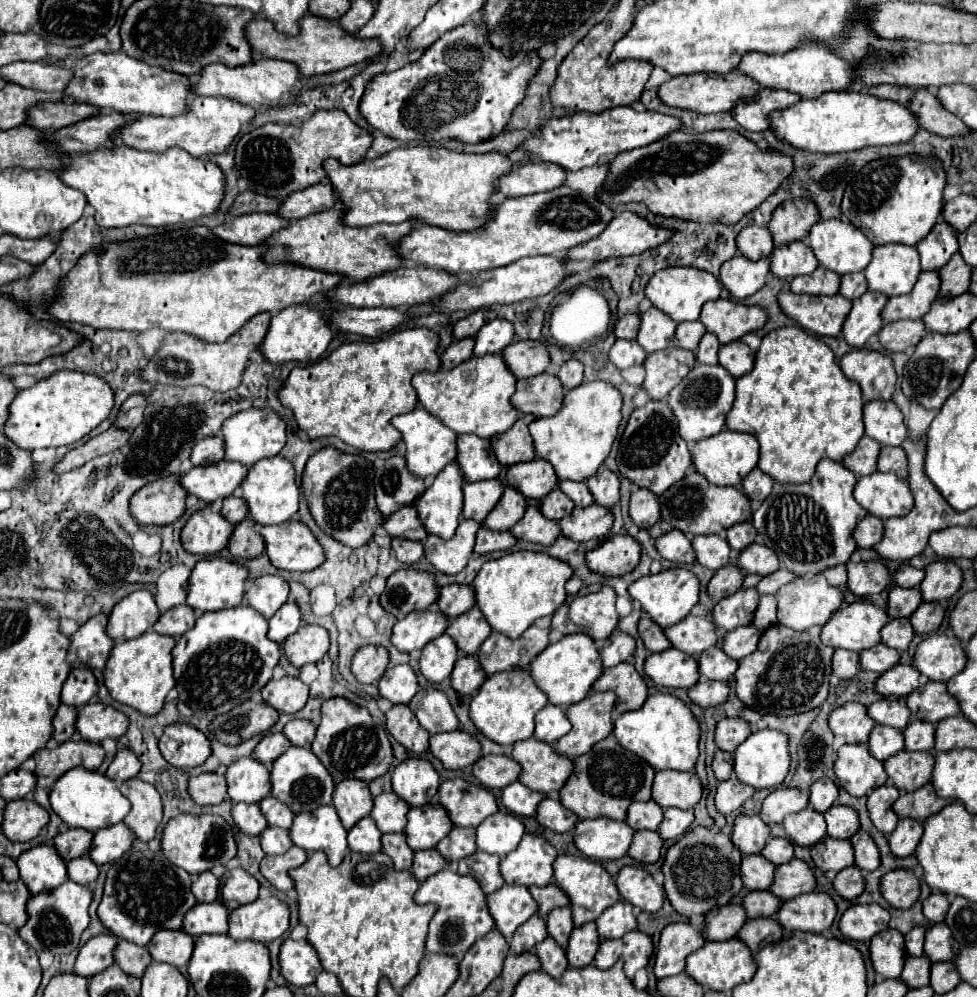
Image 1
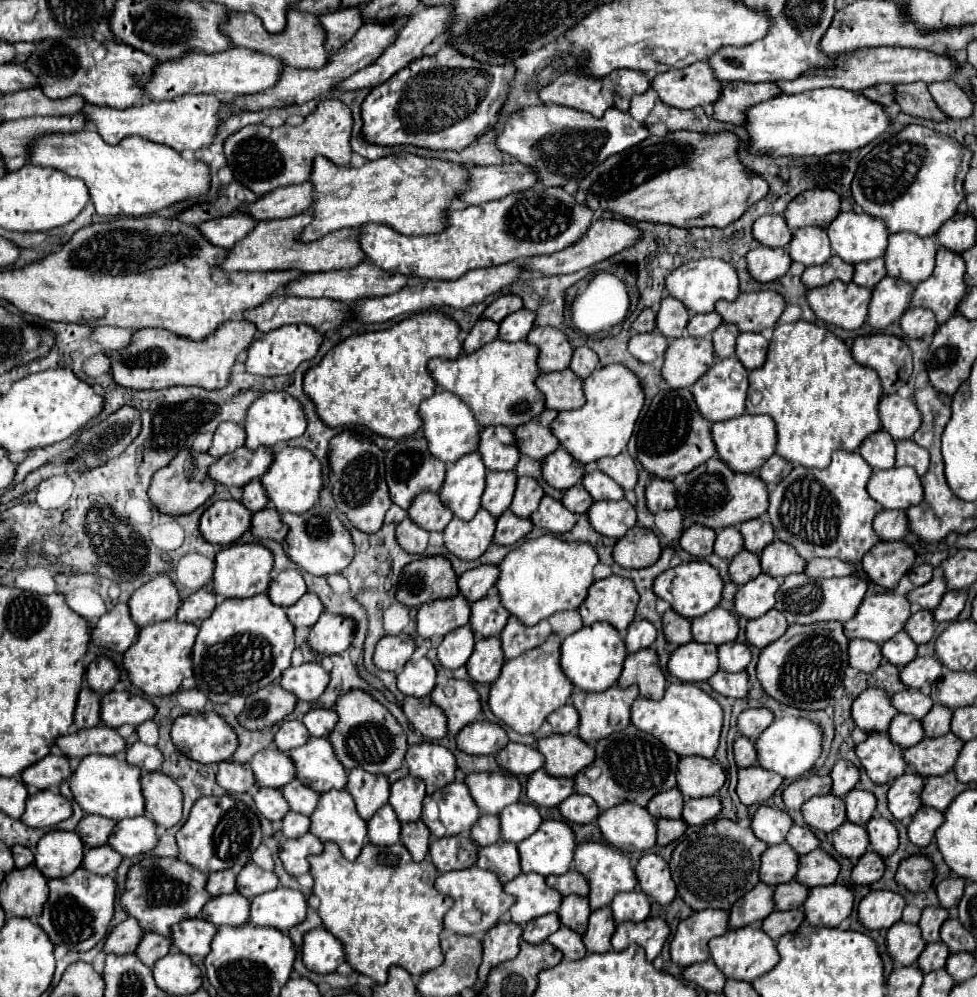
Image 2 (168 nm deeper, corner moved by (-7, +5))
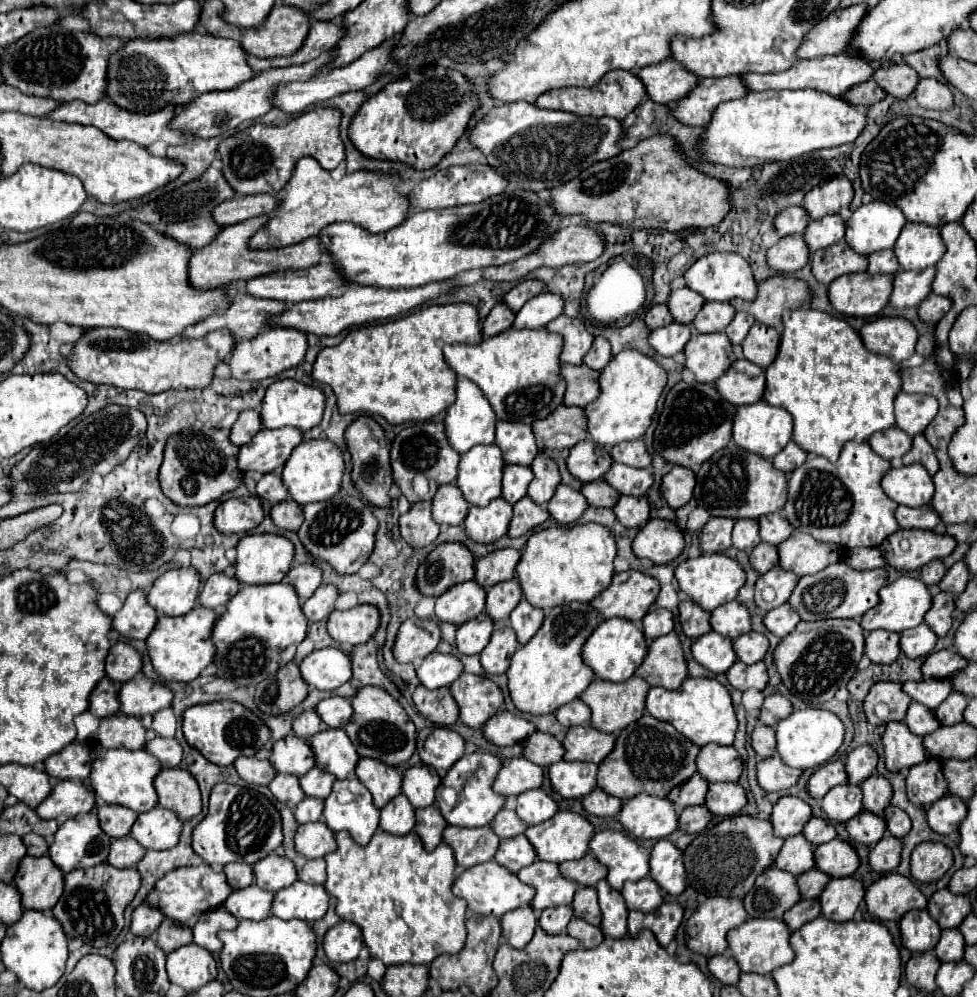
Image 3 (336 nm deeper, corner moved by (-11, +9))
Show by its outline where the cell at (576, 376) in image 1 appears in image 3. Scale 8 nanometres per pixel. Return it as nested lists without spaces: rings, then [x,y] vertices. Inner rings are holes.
[[[596,337],[590,351],[584,355],[584,365],[588,365],[590,369],[600,371],[602,367],[606,367],[606,363],[612,359],[610,353],[610,343],[604,337]]]

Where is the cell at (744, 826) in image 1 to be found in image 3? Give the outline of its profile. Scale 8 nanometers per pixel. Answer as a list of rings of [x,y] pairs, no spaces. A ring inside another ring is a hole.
[[[780,797],[770,815],[774,835],[782,839],[798,835],[808,819],[810,819],[810,805],[798,797]]]

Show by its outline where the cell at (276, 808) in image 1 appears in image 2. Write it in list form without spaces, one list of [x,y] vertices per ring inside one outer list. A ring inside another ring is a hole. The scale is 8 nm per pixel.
[[[298,779],[284,785],[282,791],[284,791],[284,797],[290,803],[290,809],[300,811],[304,815],[312,815],[314,807],[318,805],[318,799],[320,799],[318,791],[314,791],[312,787],[306,787],[304,783],[298,783]]]

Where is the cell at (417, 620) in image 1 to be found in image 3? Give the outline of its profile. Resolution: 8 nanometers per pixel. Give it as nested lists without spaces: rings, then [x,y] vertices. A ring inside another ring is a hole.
[[[466,581],[450,587],[444,595],[440,595],[436,599],[434,613],[438,621],[446,621],[458,627],[484,611],[484,597],[486,591],[478,583]]]

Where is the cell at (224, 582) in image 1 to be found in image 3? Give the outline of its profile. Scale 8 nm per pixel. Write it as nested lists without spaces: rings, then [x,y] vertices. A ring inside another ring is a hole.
[[[246,535],[236,545],[234,577],[242,585],[278,583],[286,577],[294,557],[294,545],[282,535]]]

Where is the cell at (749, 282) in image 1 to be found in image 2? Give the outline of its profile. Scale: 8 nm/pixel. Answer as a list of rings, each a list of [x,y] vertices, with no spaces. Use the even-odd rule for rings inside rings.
[[[758,247],[748,253],[748,271],[750,275],[760,281],[768,283],[778,277],[784,277],[792,265],[792,259],[786,249],[770,249],[770,247]]]

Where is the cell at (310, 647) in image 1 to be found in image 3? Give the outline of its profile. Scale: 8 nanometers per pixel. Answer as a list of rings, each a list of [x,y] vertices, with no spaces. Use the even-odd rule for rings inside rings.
[[[356,605],[348,611],[332,611],[328,617],[328,633],[336,643],[358,645],[372,639],[378,629],[380,613],[372,605]]]

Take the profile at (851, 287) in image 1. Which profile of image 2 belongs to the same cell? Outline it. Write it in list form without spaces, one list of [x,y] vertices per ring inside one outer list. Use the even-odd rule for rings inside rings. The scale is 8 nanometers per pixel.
[[[882,257],[872,259],[872,261],[862,261],[862,263],[856,265],[856,271],[854,271],[854,283],[856,285],[874,289],[876,283],[882,277],[886,277],[886,267],[884,267],[884,259]]]

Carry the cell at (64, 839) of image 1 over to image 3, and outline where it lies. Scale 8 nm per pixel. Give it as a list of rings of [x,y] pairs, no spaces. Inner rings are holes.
[[[106,805],[98,807],[100,827],[112,839],[126,837],[130,833],[130,827],[134,825],[136,817],[138,817],[138,813],[126,811],[126,807],[106,807]]]

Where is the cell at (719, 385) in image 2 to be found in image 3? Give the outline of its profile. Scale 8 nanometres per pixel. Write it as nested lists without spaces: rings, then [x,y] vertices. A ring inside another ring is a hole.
[[[738,359],[722,373],[722,377],[714,381],[714,387],[724,401],[734,407],[740,407],[760,401],[764,383],[766,377],[762,367],[754,365],[748,359]]]

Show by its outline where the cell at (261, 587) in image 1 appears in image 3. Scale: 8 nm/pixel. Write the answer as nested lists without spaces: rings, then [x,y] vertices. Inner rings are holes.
[[[312,563],[294,565],[288,571],[288,575],[284,577],[284,581],[290,583],[296,589],[296,593],[300,597],[300,603],[302,603],[302,601],[306,601],[320,587],[320,583],[322,583],[322,571],[316,565],[312,565]]]

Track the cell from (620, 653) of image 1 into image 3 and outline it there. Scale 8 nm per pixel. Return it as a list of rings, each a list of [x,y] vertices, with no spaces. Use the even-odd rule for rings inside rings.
[[[650,609],[642,619],[642,631],[648,641],[654,641],[656,637],[670,633],[672,627],[674,627],[674,619],[672,613],[666,609]]]

